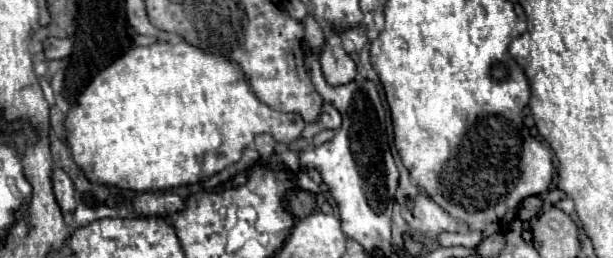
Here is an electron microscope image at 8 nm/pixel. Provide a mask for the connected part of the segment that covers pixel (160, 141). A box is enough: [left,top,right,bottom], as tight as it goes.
[65,41,305,191]

